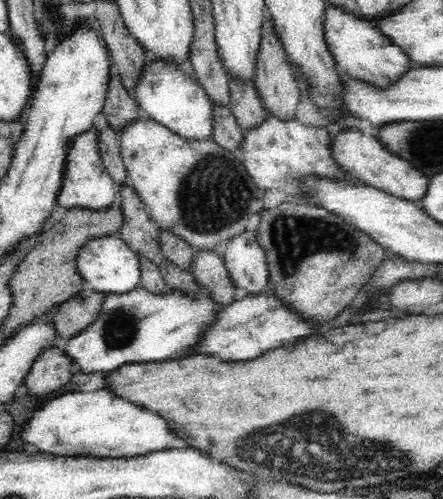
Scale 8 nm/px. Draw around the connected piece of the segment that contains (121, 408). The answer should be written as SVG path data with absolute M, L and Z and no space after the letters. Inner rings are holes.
M109 389L93 393L65 393L41 403L35 415L27 421L20 433L23 441L37 446L39 452L65 456L86 456L93 458L140 457L143 454L173 449L173 433L169 433L167 421L161 421L155 413L149 413L145 407L137 407Z

